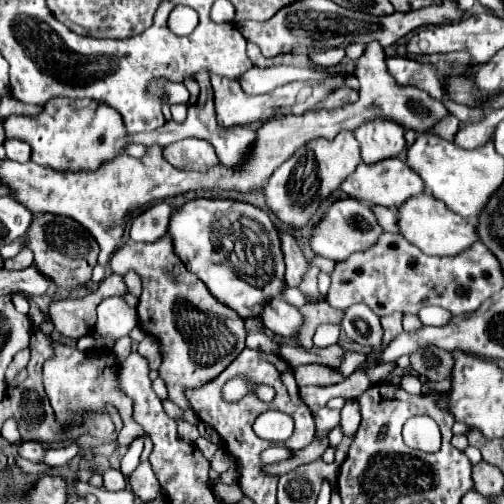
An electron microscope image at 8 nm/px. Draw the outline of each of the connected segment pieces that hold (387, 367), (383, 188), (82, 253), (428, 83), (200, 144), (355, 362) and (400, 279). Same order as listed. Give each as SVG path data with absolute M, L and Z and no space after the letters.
M383 362L383 364L375 366L375 368L371 368L369 376L371 376L371 380L373 380L373 382L379 382L379 380L387 378L395 368L397 368L397 364L395 364L395 362Z
M385 158L383 162L375 162L371 166L361 162L357 166L357 170L351 174L351 178L347 178L341 184L341 190L349 198L355 198L359 202L371 202L371 204L395 208L395 206L403 204L409 196L423 192L425 186L423 186L423 180L411 168L407 168L407 164L401 158Z
M39 214L33 218L31 230L27 230L25 236L25 248L35 254L35 268L41 274L47 274L47 278L51 278L51 282L59 288L85 286L91 280L91 272L99 256L99 244L87 228L83 228L73 218L55 214Z
M393 56L387 58L387 72L399 82L399 86L419 86L419 90L427 90L433 98L445 98L439 76L431 64L419 64L415 60Z
M185 138L169 144L163 150L163 156L171 166L181 170L207 170L219 162L215 148L207 140L197 138Z
M347 352L345 354L345 358L343 358L343 362L341 362L341 368L339 368L339 372L343 374L343 376L349 376L361 362L365 360L365 354L355 354L355 352Z
M383 232L371 250L351 254L347 262L337 262L325 300L339 310L363 302L377 316L389 316L393 312L417 314L425 306L441 306L451 314L469 314L501 288L501 266L481 242L475 242L471 250L463 250L455 258L439 258L425 256L399 234Z

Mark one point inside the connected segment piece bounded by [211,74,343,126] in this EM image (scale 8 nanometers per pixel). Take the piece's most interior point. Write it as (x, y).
(233, 106)

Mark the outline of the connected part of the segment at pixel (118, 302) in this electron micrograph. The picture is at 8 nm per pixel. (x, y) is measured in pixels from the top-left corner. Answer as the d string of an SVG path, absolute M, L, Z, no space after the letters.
M107 298L97 306L95 330L107 338L127 336L137 326L137 314L121 298Z

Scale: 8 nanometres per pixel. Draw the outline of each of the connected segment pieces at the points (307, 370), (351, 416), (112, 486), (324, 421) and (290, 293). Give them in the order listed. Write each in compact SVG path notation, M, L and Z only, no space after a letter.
M305 364L305 366L299 366L295 368L295 380L297 380L297 386L331 386L331 384L339 384L343 382L345 378L327 368L327 366L319 366L319 364Z
M355 399L348 400L341 410L340 425L343 434L353 434L359 426L359 404Z
M107 468L101 476L103 476L103 486L105 486L107 490L123 490L123 488L127 488L125 478L123 478L121 472L115 470L115 468Z
M321 408L316 414L315 419L315 435L327 436L331 432L331 428L335 428L339 424L339 410L331 410L331 408Z
M285 286L285 288L283 288L283 296L281 296L281 298L283 298L287 304L295 306L295 308L299 308L299 306L307 304L305 294L301 294L297 288L289 288L289 286Z

